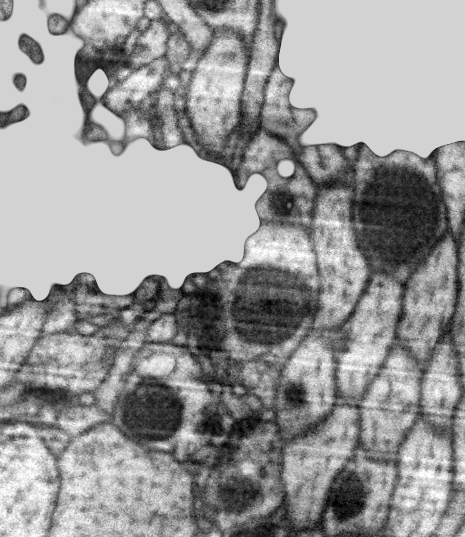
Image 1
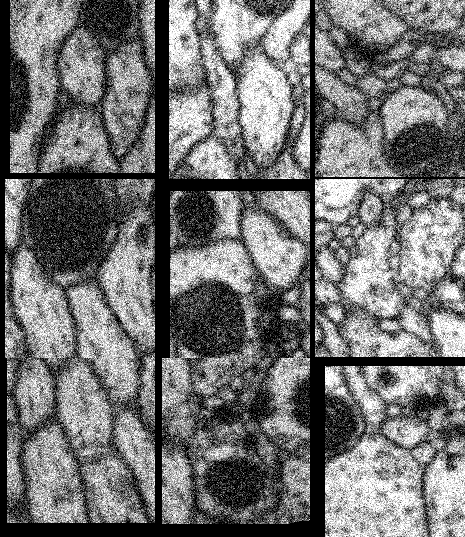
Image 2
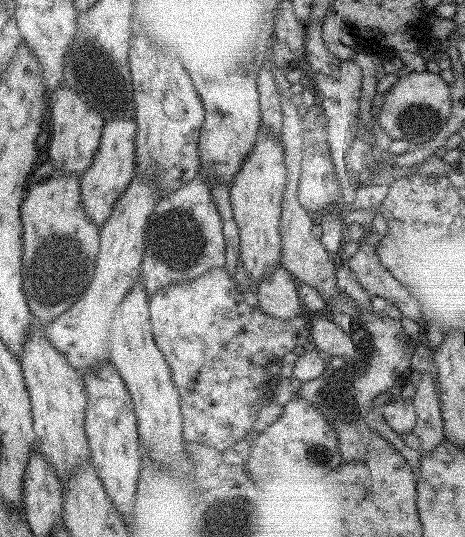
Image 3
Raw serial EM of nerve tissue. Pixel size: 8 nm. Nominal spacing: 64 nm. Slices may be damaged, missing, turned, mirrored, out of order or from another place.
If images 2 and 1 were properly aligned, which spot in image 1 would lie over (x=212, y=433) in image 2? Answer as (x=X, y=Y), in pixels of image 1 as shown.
(x=259, y=447)

